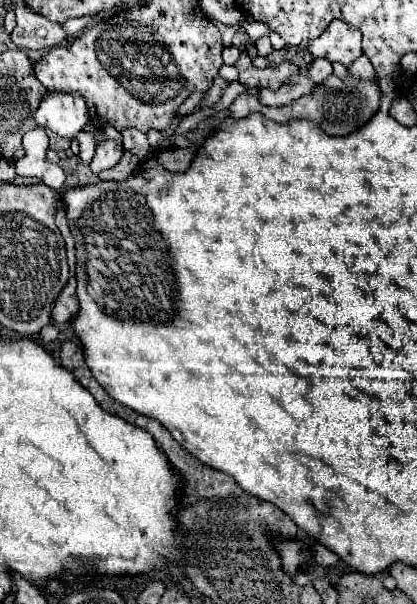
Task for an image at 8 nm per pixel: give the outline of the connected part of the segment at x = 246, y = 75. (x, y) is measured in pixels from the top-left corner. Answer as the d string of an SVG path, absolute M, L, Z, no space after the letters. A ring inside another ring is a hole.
M248 53L240 55L240 59L236 61L236 69L238 69L238 81L250 91L252 89L278 91L284 85L284 81L288 81L292 75L299 72L299 67L290 61L282 61L280 65L258 69L252 65L252 59Z

